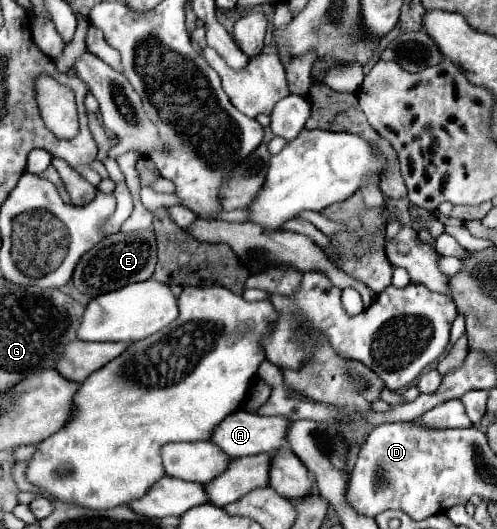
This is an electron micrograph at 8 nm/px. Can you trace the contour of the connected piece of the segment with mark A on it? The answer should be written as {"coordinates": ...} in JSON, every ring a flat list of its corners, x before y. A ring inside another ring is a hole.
{"coordinates":[[238,410,224,418,212,432,210,442,216,444,226,456,230,458,240,458,240,456,252,456,252,454,262,454,262,452,274,452,286,444,284,434,286,434,286,424,290,420,284,416,258,416,246,410]]}

